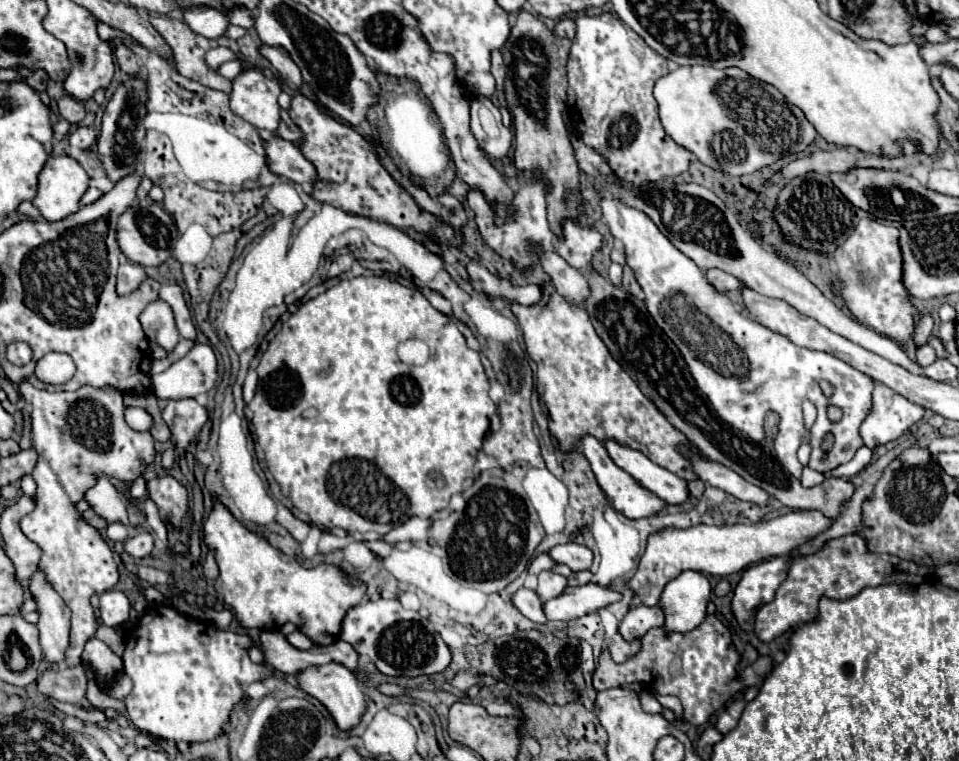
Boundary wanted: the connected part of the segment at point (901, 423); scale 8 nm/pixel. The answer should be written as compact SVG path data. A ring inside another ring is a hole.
M875 383L873 411L861 425L861 439L869 449L887 445L905 435L923 415L923 407L903 399L883 383Z

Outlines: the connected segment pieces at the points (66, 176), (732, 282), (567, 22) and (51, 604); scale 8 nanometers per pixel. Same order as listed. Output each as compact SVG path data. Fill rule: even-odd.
M49 157L41 175L33 205L47 221L61 221L79 209L79 199L87 191L89 175L71 157Z
M709 269L707 279L711 281L711 285L717 291L735 291L735 289L739 289L739 279L735 279L733 275L729 275L725 271L719 271L719 269Z
M567 17L561 19L561 21L553 27L553 35L573 39L573 37L575 37L575 21L573 21L573 19L567 19Z
M39 567L29 579L29 591L37 603L37 629L43 655L49 663L61 663L65 657L65 649L69 645L71 611L61 599L61 595L45 579L45 573Z

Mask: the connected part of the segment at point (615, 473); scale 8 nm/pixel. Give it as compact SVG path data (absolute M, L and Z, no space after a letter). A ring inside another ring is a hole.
M591 435L583 437L581 441L581 449L583 449L583 455L587 457L587 461L591 463L591 469L595 473L595 479L601 487L601 491L611 499L611 505L615 507L615 511L623 513L627 519L643 519L643 517L651 517L651 515L657 515L659 511L663 511L665 503L655 495L651 493L649 489L645 489L643 485L639 485L629 473L625 473L623 469L619 469L613 459L609 457L607 449L603 443L599 443L597 439L593 439Z

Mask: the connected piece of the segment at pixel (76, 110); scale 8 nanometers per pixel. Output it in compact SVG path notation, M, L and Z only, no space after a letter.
M65 95L59 99L59 113L69 123L81 123L85 119L85 107L81 101L77 101L71 95Z

